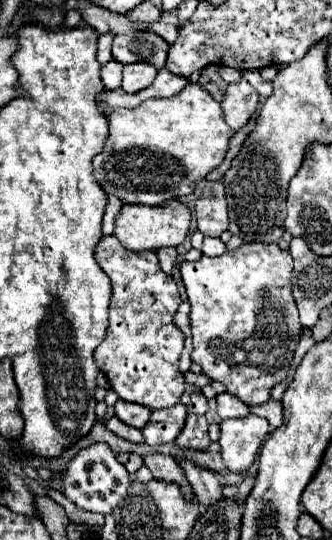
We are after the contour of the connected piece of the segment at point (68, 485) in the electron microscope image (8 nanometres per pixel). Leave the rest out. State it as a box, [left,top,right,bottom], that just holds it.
[61,443,131,515]

